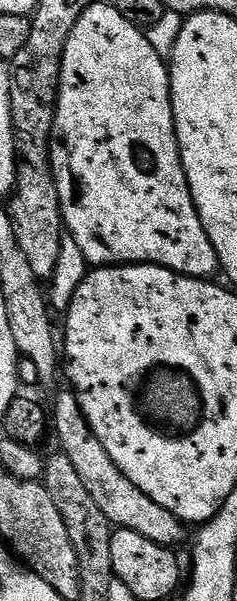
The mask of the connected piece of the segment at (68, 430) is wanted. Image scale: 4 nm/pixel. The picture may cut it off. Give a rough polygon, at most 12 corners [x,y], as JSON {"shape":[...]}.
{"shape":[[73,391],[52,432],[115,529],[174,548],[187,529],[108,458]]}

